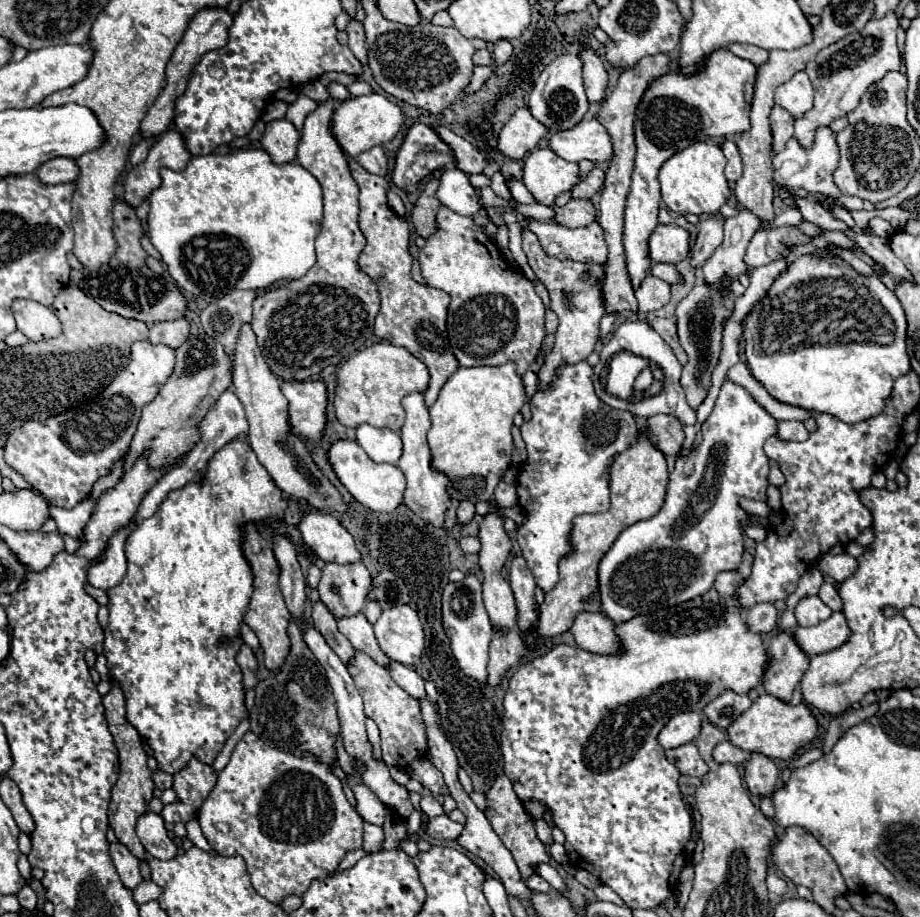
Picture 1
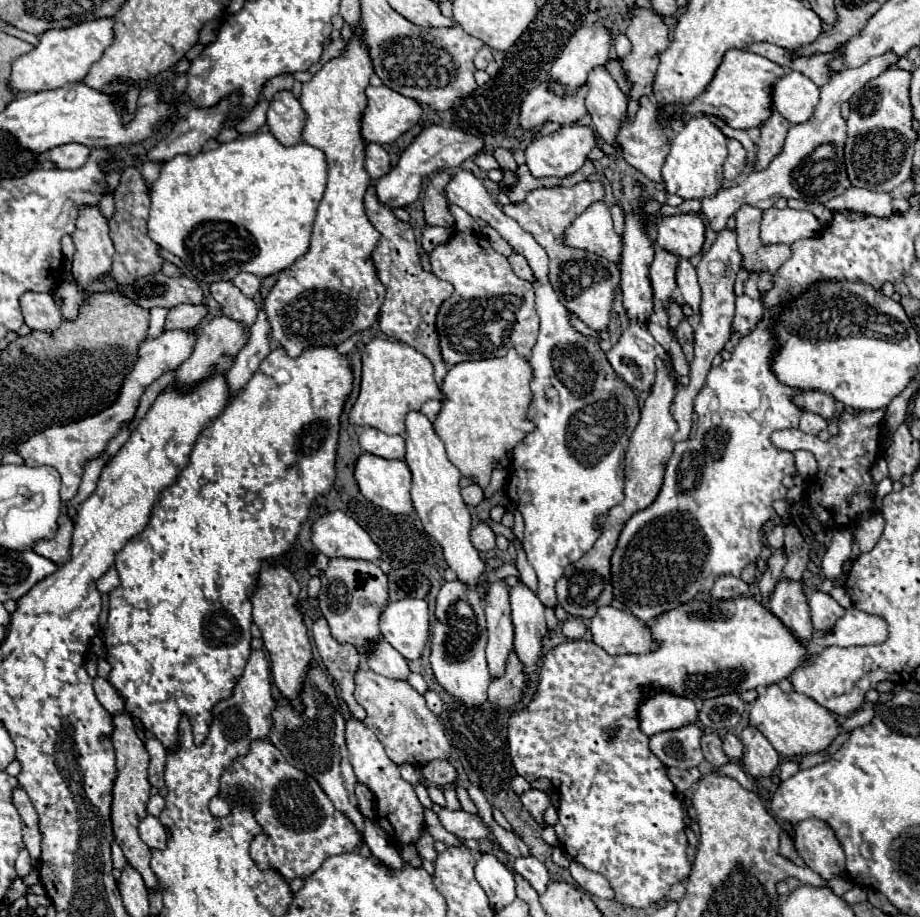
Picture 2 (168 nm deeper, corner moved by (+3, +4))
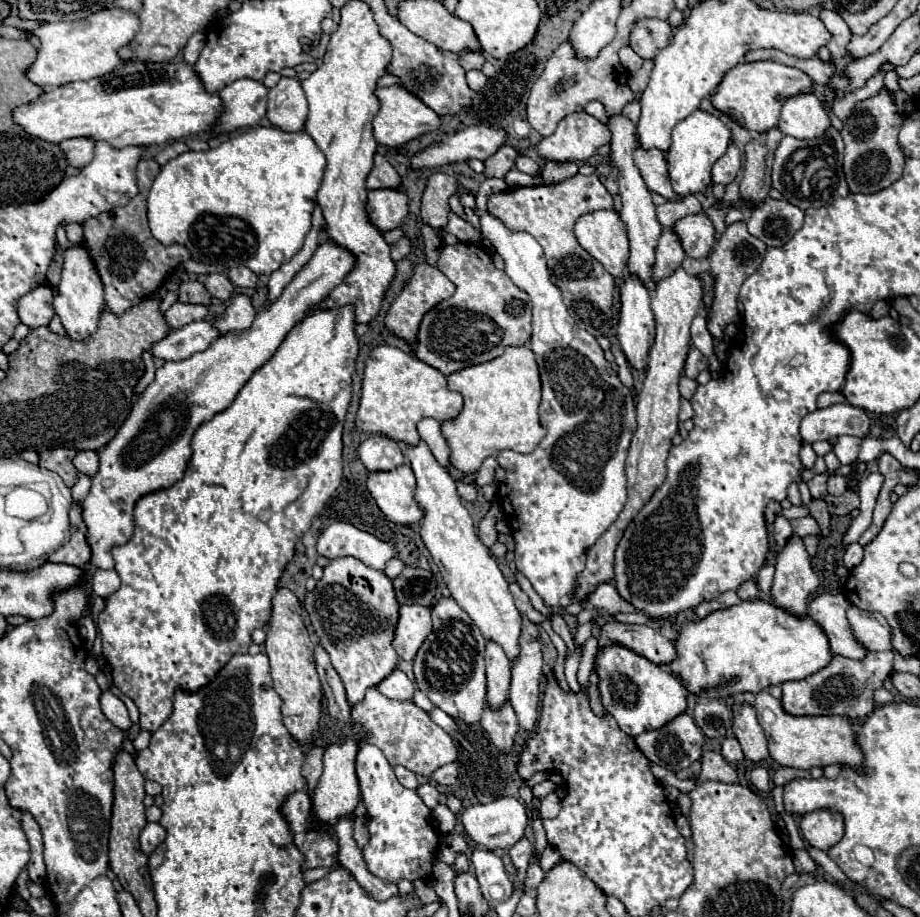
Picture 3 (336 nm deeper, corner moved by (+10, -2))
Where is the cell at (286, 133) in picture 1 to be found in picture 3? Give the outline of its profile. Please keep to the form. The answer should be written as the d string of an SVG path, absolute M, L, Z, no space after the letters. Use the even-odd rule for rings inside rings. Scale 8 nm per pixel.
M281 77L281 81L269 89L267 119L285 133L303 129L307 119L307 101L297 77Z

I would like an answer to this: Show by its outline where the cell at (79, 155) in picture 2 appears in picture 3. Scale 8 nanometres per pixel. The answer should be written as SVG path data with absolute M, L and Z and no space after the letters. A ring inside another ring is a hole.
M65 139L59 143L61 151L65 153L65 159L71 167L85 167L93 159L93 147L95 141L91 139Z

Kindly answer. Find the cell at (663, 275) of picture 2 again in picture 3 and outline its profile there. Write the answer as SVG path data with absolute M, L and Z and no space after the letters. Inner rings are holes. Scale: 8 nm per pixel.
M665 229L661 233L659 245L657 245L657 253L655 253L655 265L653 265L653 275L651 279L655 283L659 283L661 279L669 277L675 273L675 269L679 269L681 261L685 259L685 253L681 249L681 243L677 239L677 235L673 235L671 229Z

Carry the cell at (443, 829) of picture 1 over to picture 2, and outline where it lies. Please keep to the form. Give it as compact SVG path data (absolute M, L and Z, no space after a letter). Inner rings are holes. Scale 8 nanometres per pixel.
M442 809L438 813L440 823L446 827L446 831L454 833L458 839L466 841L466 839L484 839L484 837L492 837L490 827L484 823L484 819L480 815L472 815L472 813L464 813L460 811L450 811L450 809Z

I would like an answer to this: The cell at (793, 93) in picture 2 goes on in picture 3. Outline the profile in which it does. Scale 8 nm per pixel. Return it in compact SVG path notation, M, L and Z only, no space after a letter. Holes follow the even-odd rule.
M799 93L783 101L779 129L783 135L797 139L815 139L831 125L829 113L823 109L815 93Z

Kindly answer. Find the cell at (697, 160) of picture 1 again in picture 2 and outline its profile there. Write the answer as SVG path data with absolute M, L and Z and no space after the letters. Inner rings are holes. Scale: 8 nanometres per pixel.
M708 115L702 117L690 117L684 121L682 129L672 137L670 141L670 153L666 157L666 163L662 167L662 177L668 193L676 193L682 199L698 199L716 195L716 191L722 187L722 163L728 155L726 151L726 135L708 119Z

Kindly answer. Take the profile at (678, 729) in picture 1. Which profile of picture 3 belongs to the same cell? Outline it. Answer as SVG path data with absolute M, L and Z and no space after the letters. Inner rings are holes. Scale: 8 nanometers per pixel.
M621 645L601 649L595 665L599 673L601 703L605 711L615 717L619 729L627 735L637 737L641 733L661 729L687 711L687 691L679 683L679 679L669 673L667 667L655 665Z

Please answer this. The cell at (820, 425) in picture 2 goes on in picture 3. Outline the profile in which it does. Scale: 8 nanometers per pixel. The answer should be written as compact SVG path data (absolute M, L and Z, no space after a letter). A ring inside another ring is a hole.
M837 403L827 409L817 409L801 421L801 437L805 443L825 441L829 437L853 435L869 437L871 419L863 409L851 407L849 403Z

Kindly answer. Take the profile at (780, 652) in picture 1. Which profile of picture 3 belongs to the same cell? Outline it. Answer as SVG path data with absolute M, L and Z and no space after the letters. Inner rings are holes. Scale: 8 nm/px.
M793 535L775 563L771 603L793 617L807 615L807 597L817 589L819 579L811 569L801 537Z

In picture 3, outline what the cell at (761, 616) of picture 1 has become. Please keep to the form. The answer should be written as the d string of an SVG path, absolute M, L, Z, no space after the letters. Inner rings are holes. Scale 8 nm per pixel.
M775 517L775 523L773 523L773 537L775 537L775 543L777 543L777 551L781 551L785 545L787 545L787 539L793 535L793 529L789 525L787 519L783 517Z

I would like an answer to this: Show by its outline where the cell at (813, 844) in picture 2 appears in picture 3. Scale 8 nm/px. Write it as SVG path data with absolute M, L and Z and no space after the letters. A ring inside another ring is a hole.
M813 811L803 815L799 823L801 837L809 841L811 847L821 851L829 851L835 843L843 839L843 819L839 813L829 811Z

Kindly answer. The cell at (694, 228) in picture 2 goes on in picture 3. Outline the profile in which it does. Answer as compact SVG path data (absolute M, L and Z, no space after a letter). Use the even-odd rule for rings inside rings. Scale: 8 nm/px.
M703 213L687 215L687 217L679 219L671 227L671 231L679 237L685 255L691 259L705 259L715 241L713 223Z

